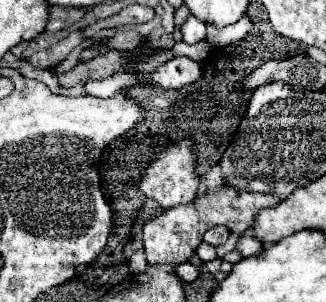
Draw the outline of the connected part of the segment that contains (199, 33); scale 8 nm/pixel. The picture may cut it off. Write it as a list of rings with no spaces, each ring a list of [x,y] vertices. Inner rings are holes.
[[[190,16],[182,26],[182,34],[184,34],[186,44],[196,44],[196,42],[206,38],[206,24]]]

